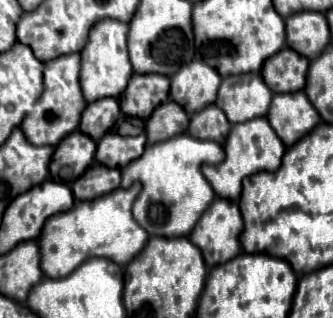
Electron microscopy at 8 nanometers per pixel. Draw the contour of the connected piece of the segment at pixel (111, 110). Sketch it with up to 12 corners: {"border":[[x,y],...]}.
{"border":[[114,97],[88,103],[80,131],[94,141],[110,131],[120,115]]}

